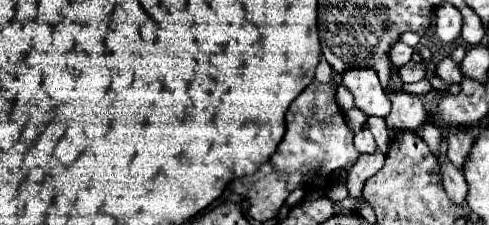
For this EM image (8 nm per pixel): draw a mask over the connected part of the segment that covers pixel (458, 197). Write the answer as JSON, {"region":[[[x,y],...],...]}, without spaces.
{"region":[[[443,137],[441,149],[439,149],[439,169],[441,169],[441,181],[443,187],[449,195],[449,199],[457,205],[465,205],[465,193],[467,193],[467,183],[463,173],[449,161],[447,157],[447,139]]]}

